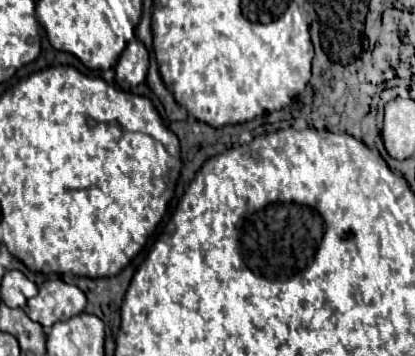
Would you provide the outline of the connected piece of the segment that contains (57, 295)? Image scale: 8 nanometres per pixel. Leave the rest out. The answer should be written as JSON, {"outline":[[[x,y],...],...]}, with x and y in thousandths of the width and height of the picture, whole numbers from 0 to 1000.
{"outline":[[[135,784],[101,795],[92,829],[67,840],[63,879],[77,902],[116,924],[140,902],[164,902],[183,879],[198,879],[202,862],[207,829],[183,801]]]}

